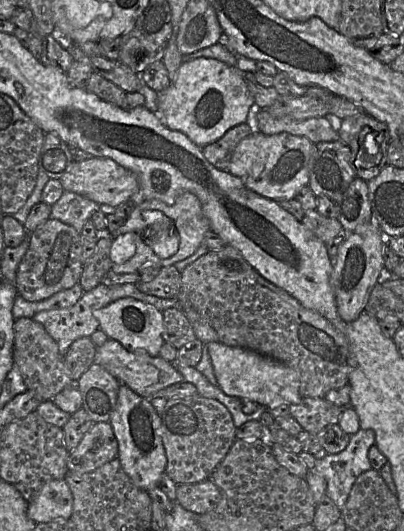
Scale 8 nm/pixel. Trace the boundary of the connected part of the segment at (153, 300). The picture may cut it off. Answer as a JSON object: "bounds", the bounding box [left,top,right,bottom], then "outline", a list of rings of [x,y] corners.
{"bounds":[32,283,178,357],"outline":[[[102,283],[93,288],[91,291],[85,292],[83,296],[71,307],[42,311],[34,315],[32,319],[45,328],[47,333],[56,342],[59,353],[63,357],[67,352],[68,348],[75,340],[82,337],[90,337],[94,332],[99,329],[99,322],[94,317],[93,312],[104,308],[110,303],[122,298],[132,298],[144,302],[157,308],[161,312],[169,308],[178,308],[177,299],[163,299],[144,294],[138,290],[135,284],[132,283],[116,285]]]}

